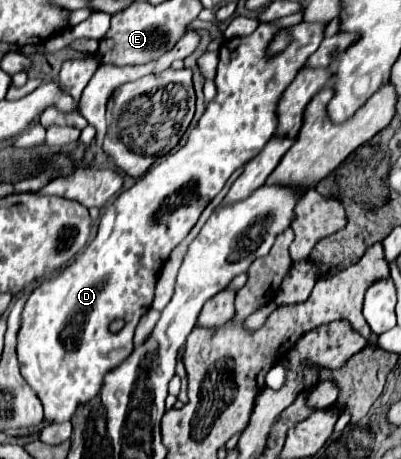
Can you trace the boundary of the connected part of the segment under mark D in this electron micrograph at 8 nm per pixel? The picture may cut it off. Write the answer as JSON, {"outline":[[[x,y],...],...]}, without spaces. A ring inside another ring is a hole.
{"outline":[[[328,21],[318,23],[298,23],[292,27],[278,27],[272,23],[260,23],[252,35],[226,39],[220,47],[220,63],[216,73],[216,97],[208,103],[204,115],[200,117],[196,129],[192,129],[186,145],[178,149],[174,155],[164,159],[160,165],[152,167],[142,179],[138,179],[130,189],[122,191],[112,205],[100,215],[98,233],[86,245],[86,249],[76,257],[76,261],[58,275],[42,281],[34,293],[30,295],[24,313],[22,327],[18,335],[18,361],[22,369],[22,377],[36,391],[44,405],[44,417],[62,423],[68,421],[78,405],[96,397],[102,387],[102,375],[122,363],[132,351],[132,337],[138,319],[150,309],[154,299],[154,287],[158,275],[172,253],[172,249],[190,233],[196,225],[200,213],[206,205],[222,191],[228,177],[242,165],[246,165],[252,157],[256,157],[264,145],[272,139],[278,127],[276,107],[284,93],[284,89],[294,81],[296,73],[308,57],[318,49],[324,39]],[[288,31],[290,43],[276,59],[268,59],[264,55],[268,43],[280,33]],[[114,319],[124,319],[126,325],[120,333],[110,333],[108,325]]]}

